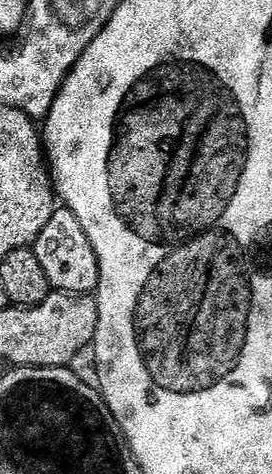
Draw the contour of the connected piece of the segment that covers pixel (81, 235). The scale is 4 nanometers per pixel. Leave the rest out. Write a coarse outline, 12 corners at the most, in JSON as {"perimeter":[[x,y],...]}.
{"perimeter":[[60,205],[31,249],[49,288],[95,292],[96,254]]}

